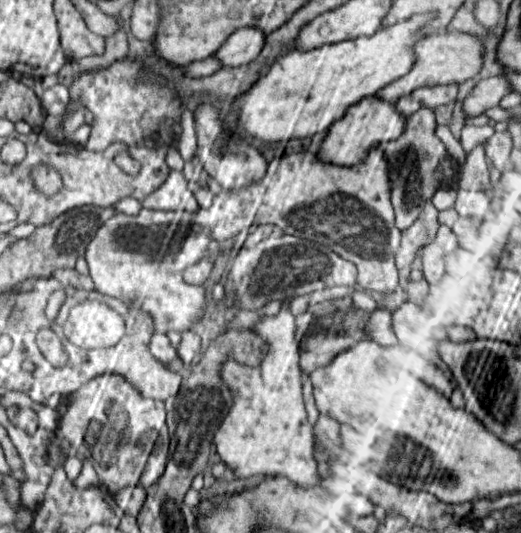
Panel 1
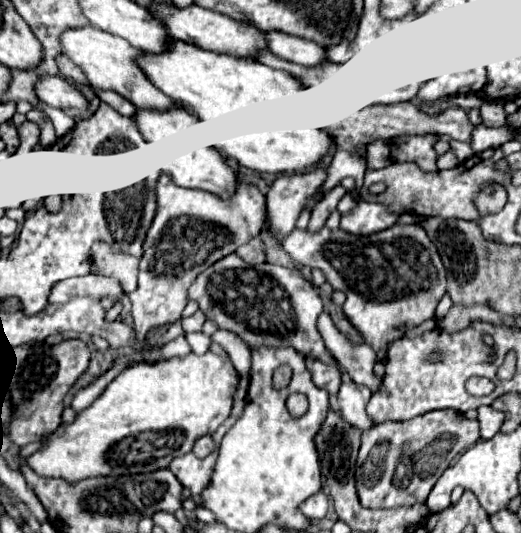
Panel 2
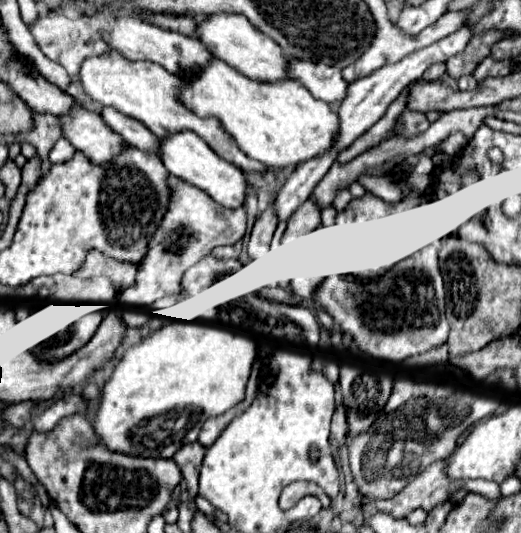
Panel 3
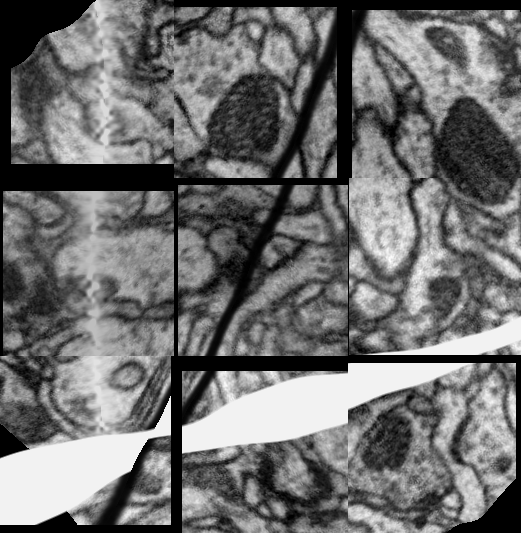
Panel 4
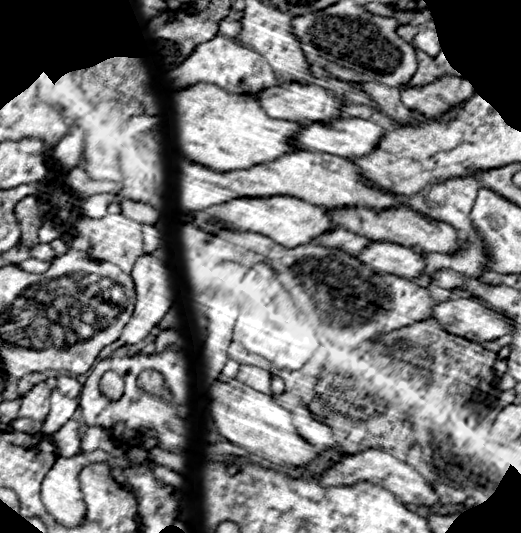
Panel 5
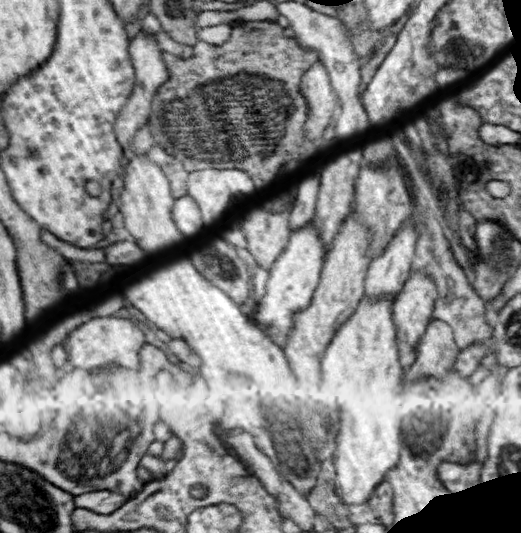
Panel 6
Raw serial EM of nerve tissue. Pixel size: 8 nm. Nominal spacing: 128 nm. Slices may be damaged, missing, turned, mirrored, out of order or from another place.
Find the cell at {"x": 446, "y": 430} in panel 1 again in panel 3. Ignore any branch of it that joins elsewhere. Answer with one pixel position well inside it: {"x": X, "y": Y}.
{"x": 161, "y": 394}

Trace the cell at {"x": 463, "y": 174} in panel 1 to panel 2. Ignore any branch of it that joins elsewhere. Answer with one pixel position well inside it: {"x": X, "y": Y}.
{"x": 53, "y": 200}

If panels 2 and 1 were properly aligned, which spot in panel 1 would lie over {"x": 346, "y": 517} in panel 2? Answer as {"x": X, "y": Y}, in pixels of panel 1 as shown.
{"x": 187, "y": 485}

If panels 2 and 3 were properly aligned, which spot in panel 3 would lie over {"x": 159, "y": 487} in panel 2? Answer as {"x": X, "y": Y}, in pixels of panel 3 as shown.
{"x": 163, "y": 478}

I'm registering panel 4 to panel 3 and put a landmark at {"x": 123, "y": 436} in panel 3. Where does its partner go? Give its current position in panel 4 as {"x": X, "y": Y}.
{"x": 53, "y": 262}

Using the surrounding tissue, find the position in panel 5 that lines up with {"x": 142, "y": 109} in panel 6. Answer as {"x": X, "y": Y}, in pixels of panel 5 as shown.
{"x": 330, "y": 453}

